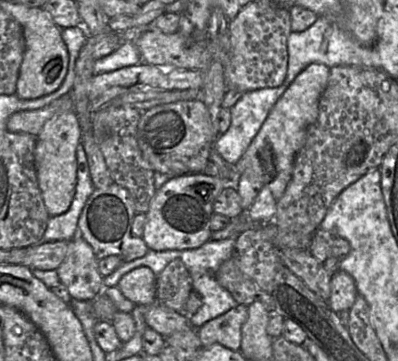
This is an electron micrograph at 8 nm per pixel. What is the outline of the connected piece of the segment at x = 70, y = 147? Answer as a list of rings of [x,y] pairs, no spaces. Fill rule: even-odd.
[[[74,110],[61,112],[44,124],[36,137],[35,168],[43,201],[50,216],[66,212],[73,201],[77,185],[76,150],[82,129]]]

